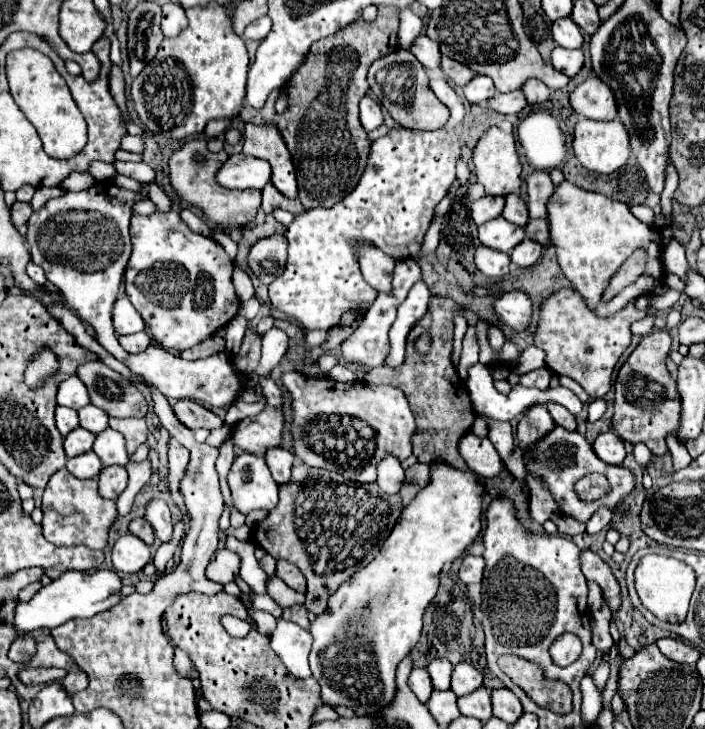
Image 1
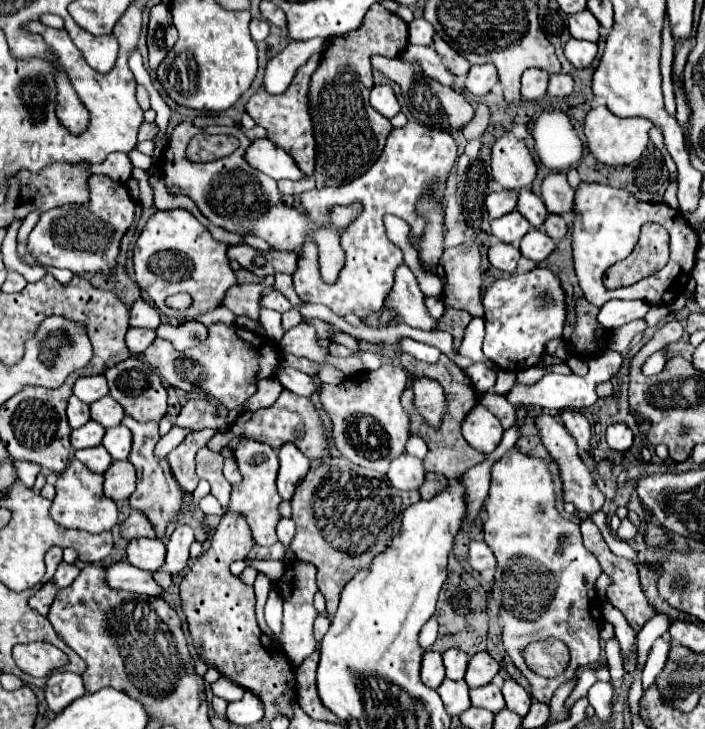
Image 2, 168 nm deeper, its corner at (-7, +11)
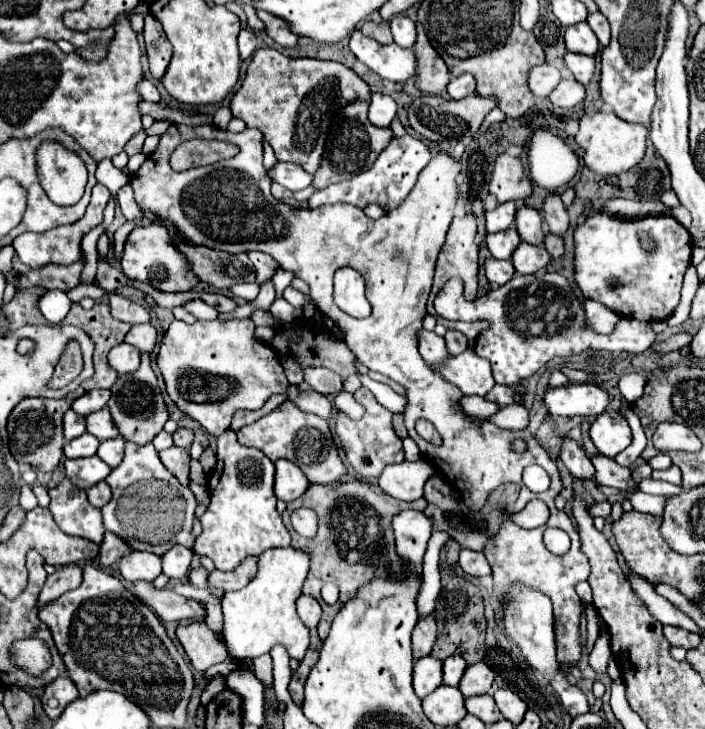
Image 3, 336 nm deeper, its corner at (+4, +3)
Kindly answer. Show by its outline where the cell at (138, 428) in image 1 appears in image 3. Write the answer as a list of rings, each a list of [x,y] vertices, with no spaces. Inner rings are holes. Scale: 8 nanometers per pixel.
[[[126,442],[126,456],[124,456],[122,464],[110,472],[110,476],[106,478],[106,484],[112,490],[112,498],[102,508],[104,526],[108,532],[120,536],[132,550],[148,550],[156,556],[164,556],[172,548],[172,544],[182,544],[186,548],[194,548],[196,538],[192,534],[192,526],[196,522],[196,514],[194,514],[196,498],[188,486],[182,486],[176,480],[176,476],[164,468],[164,464],[158,458],[158,452],[152,444],[138,446],[138,444]]]

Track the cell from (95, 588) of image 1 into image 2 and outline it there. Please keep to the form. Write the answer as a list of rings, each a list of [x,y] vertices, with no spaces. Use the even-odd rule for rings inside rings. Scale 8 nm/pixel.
[[[113,562],[105,566],[105,584],[111,590],[125,590],[133,594],[163,596],[163,588],[157,586],[151,572],[139,570],[127,562]]]

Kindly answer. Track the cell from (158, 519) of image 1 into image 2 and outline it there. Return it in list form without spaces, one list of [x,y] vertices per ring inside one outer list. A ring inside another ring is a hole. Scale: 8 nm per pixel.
[[[179,524],[175,528],[175,532],[169,538],[167,544],[167,558],[165,564],[161,566],[161,572],[169,572],[169,574],[179,574],[189,560],[189,546],[195,540],[193,528],[191,526],[183,526]]]

